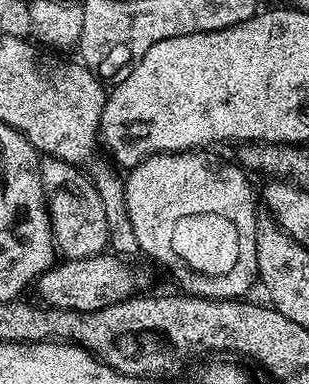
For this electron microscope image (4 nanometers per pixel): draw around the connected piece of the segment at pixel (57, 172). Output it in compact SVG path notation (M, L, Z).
M44 155L37 167L43 195L47 197L47 210L51 213L51 239L56 249L69 260L100 255L108 247L109 226L92 177L88 173L86 176L82 167L68 164L53 155Z

